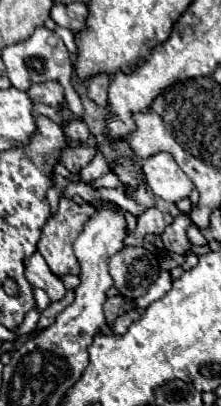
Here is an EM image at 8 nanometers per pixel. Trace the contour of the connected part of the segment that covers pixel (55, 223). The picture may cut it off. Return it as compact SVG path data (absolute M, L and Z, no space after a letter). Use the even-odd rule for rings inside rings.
M72 200L71 216L51 216L43 226L37 250L43 254L55 276L77 274L77 258L73 254L73 242L83 232L83 226L96 209L91 203L78 205Z

